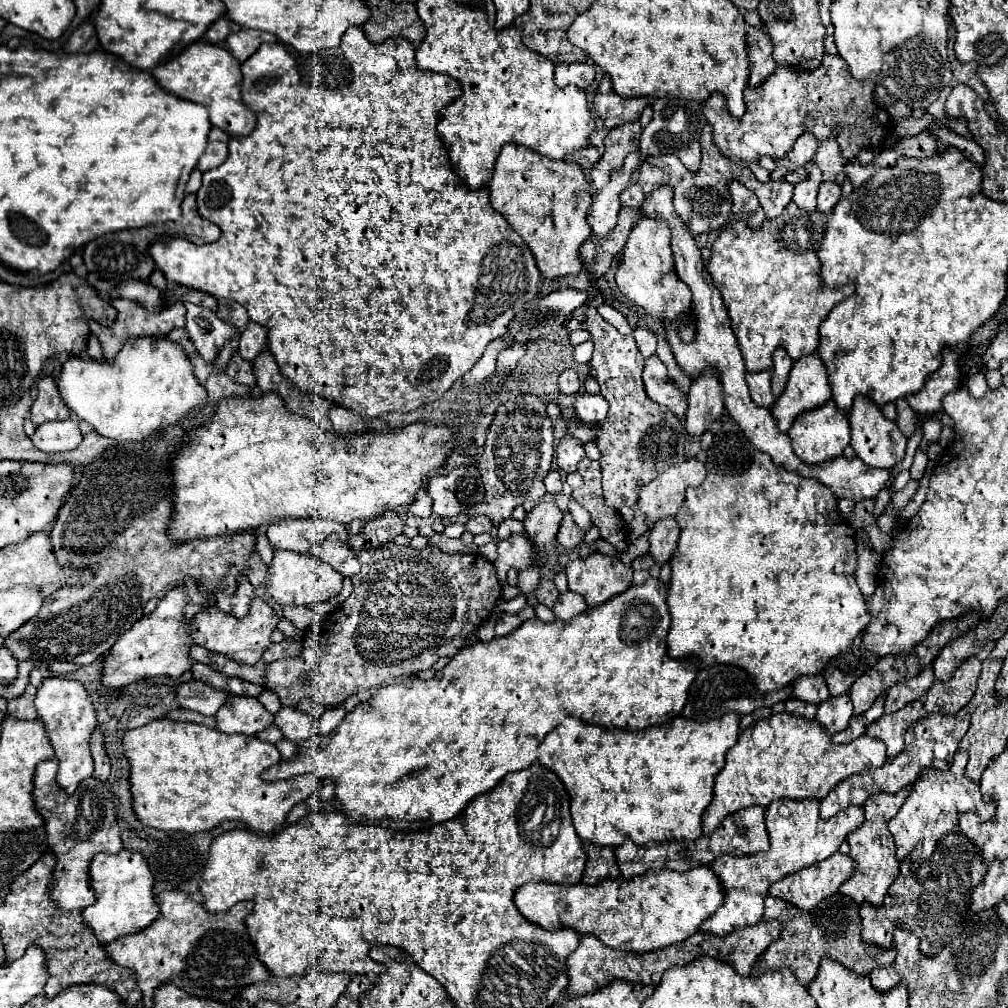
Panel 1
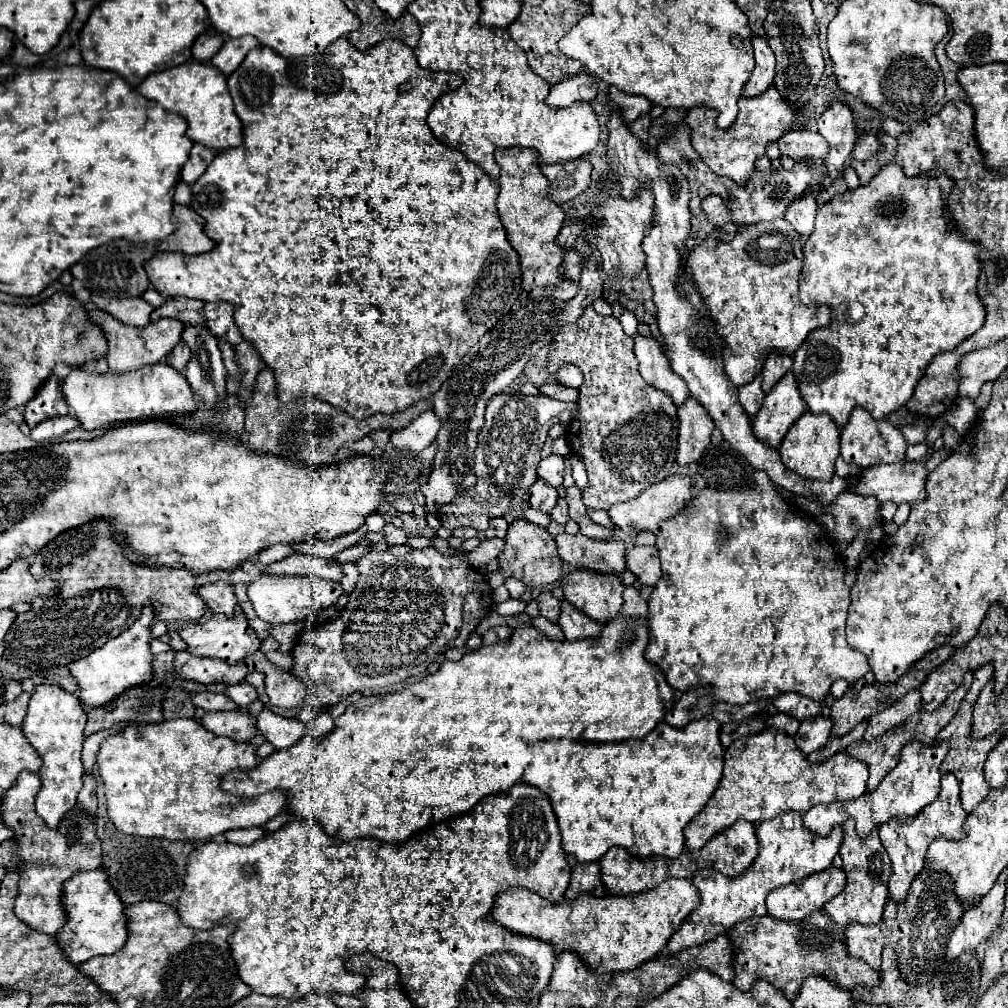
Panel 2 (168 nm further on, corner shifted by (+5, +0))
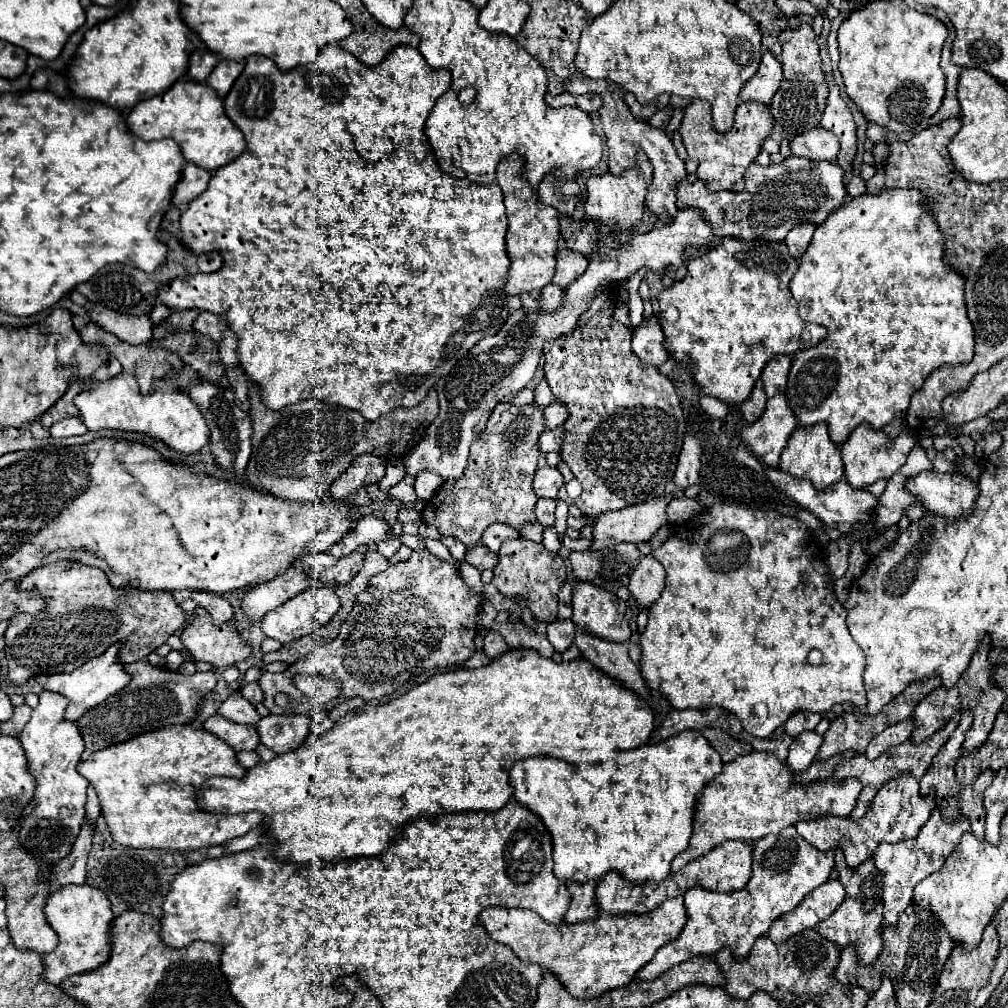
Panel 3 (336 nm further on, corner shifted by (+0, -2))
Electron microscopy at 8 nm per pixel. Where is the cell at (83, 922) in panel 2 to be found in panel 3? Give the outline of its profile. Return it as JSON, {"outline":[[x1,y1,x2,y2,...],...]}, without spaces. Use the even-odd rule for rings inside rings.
{"outline":[[67,884,63,888,53,892,45,905,45,914,49,924,59,936,59,944,53,952,49,952,49,958,45,956,45,978,51,984,61,984,67,976,91,972,93,968,99,968,109,960,109,952,113,948,111,940,111,928,113,928,113,910,105,896,105,892,89,886,89,884]]}

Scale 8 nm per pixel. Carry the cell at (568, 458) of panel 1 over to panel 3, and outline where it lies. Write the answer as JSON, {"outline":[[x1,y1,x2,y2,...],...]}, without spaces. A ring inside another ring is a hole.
{"outline":[[545,464,543,468,539,468,535,472,533,490,535,490,537,496,541,496,541,498,557,498,557,492,559,492,561,486,563,486,563,476,555,466]]}

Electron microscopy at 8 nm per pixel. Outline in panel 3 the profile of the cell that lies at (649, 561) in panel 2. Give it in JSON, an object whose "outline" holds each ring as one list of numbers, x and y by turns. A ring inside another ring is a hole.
{"outline":[[641,556,639,566,635,568,629,590,637,598,639,608,653,604,665,586,665,568,653,556]]}

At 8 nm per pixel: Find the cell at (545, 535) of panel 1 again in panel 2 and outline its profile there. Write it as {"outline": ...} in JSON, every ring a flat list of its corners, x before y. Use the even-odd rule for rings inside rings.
{"outline":[[516,520,510,524,504,542,506,542,506,546,498,556,500,566,494,574,488,574,488,584,492,588,502,586,506,582,506,578,518,578,530,588,542,588,546,584,554,584,560,578,562,562,556,552,556,542,548,534,548,530,544,530,532,522,526,522,526,520]]}

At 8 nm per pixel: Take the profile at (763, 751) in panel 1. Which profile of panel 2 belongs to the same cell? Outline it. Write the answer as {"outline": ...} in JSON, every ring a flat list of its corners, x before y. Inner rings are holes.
{"outline":[[762,730,760,734,738,738,724,752,724,774,716,792,704,810,684,828,686,850,700,850,714,834,724,832,736,820,758,824,788,810,804,814,816,804,856,800,864,794,866,780,868,766,850,758,846,752,832,756,824,764,810,764,784,732]]}

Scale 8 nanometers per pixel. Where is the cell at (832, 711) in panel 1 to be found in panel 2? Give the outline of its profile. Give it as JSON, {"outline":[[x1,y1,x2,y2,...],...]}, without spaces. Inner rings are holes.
{"outline":[[816,716,816,718,804,720,804,722,800,724,796,736,794,736,796,748,798,748,802,754,810,754,810,752,822,748,822,746,828,742,830,730,832,730,830,718]]}

